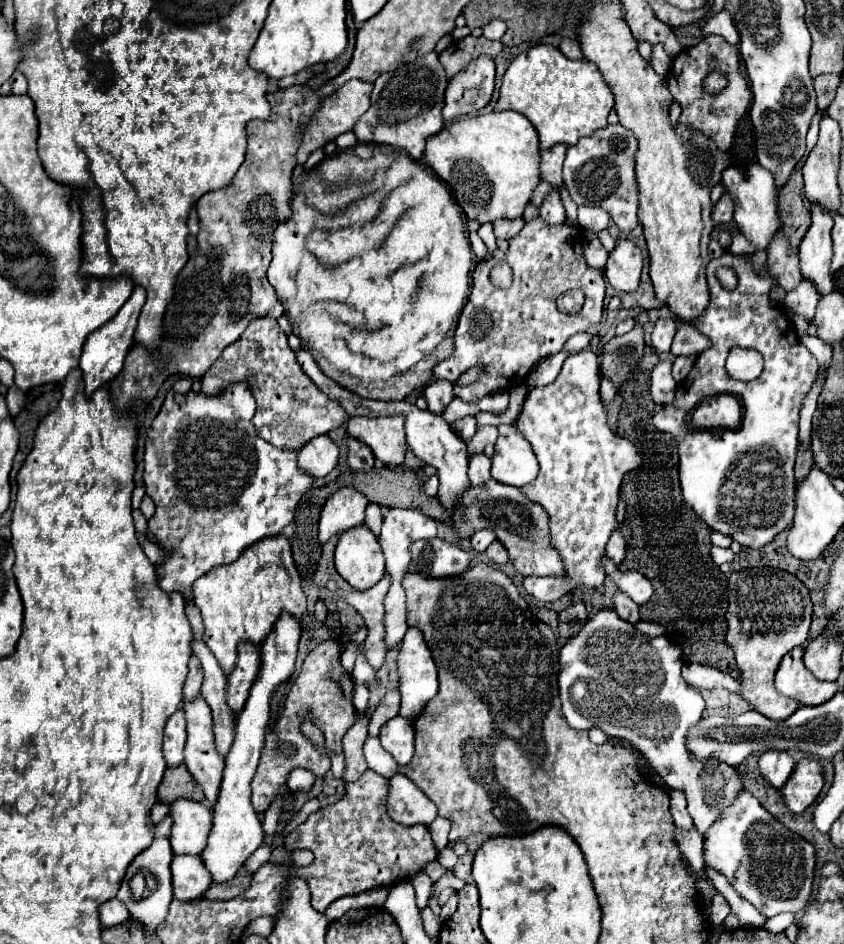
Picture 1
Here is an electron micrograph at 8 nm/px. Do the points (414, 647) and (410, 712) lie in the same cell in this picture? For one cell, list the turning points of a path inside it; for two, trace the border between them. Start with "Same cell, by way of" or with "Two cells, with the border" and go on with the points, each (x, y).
Same cell, by way of (420, 653)

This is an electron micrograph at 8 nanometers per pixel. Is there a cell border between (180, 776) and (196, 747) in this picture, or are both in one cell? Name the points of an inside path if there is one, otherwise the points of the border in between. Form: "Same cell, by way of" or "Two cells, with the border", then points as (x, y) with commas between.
Two cells, with the border (184, 763), (197, 781), (197, 784), (203, 789), (206, 798)

